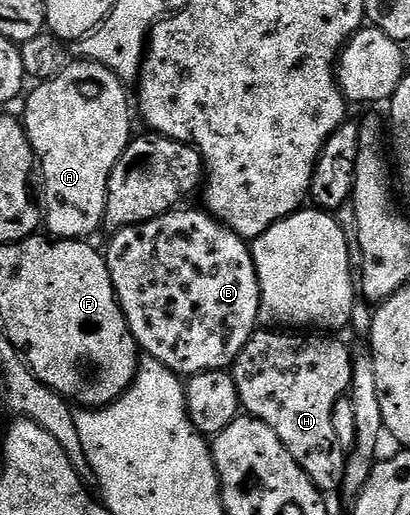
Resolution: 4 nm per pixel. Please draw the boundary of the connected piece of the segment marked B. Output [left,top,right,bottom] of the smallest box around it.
[103,207,261,379]

